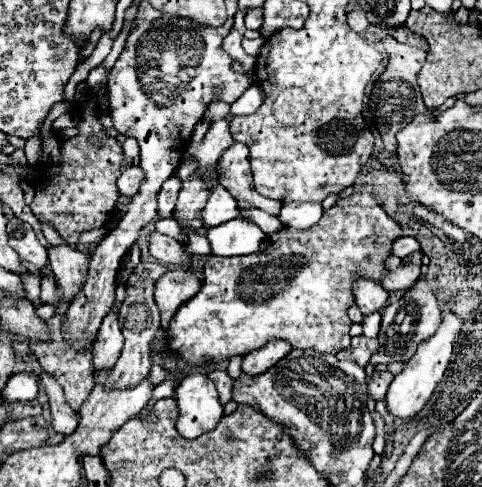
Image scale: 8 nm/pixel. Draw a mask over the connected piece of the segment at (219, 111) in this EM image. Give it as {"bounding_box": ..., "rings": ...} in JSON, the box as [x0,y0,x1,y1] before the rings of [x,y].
{"bounding_box":[205,101,229,123],"rings":[[[213,101],[213,103],[207,107],[207,111],[205,111],[205,119],[213,123],[215,119],[227,117],[227,113],[229,113],[229,105],[227,105],[227,103],[221,103],[221,101]]]}

